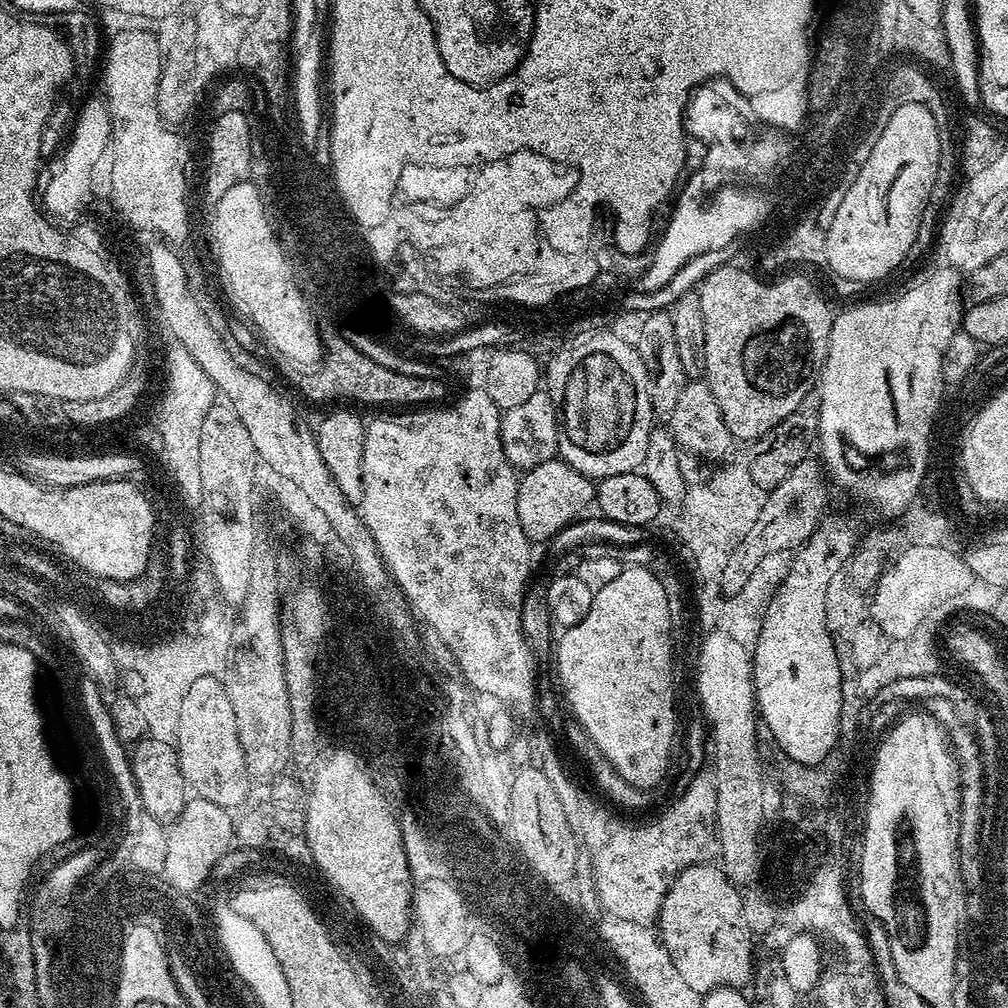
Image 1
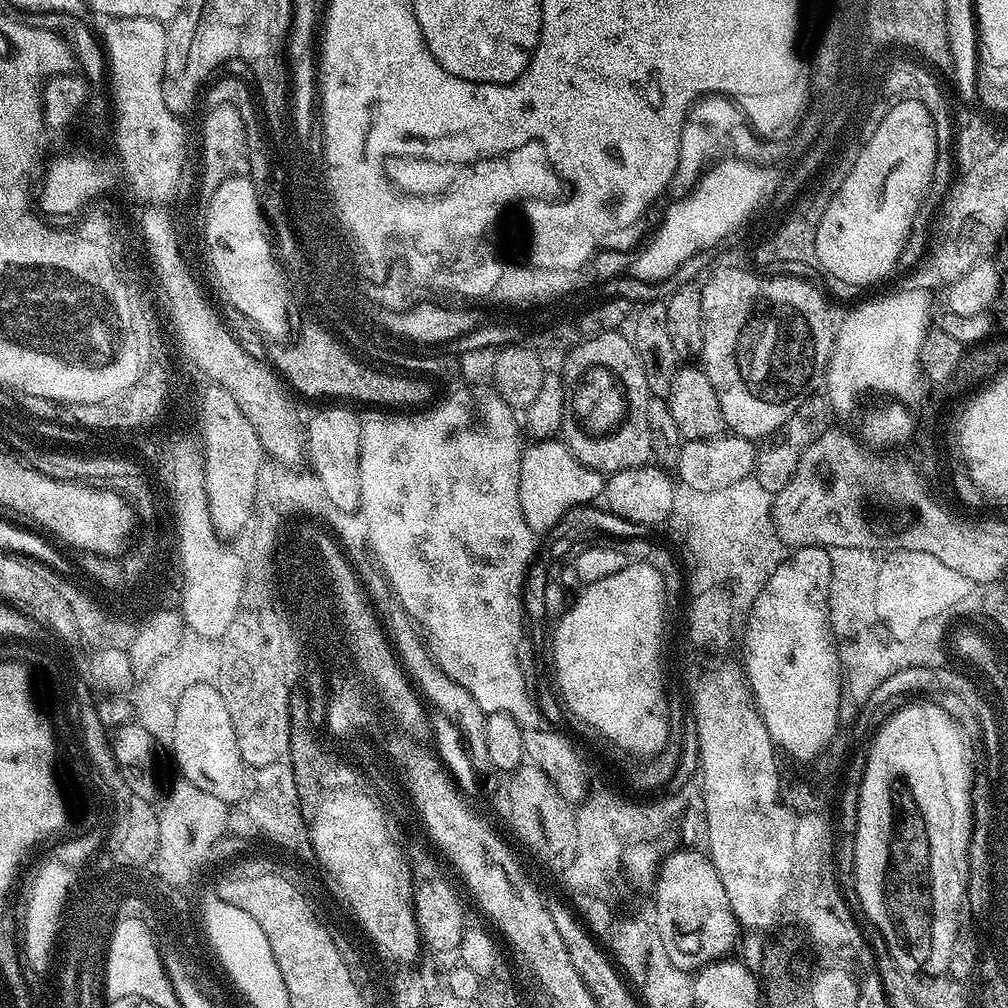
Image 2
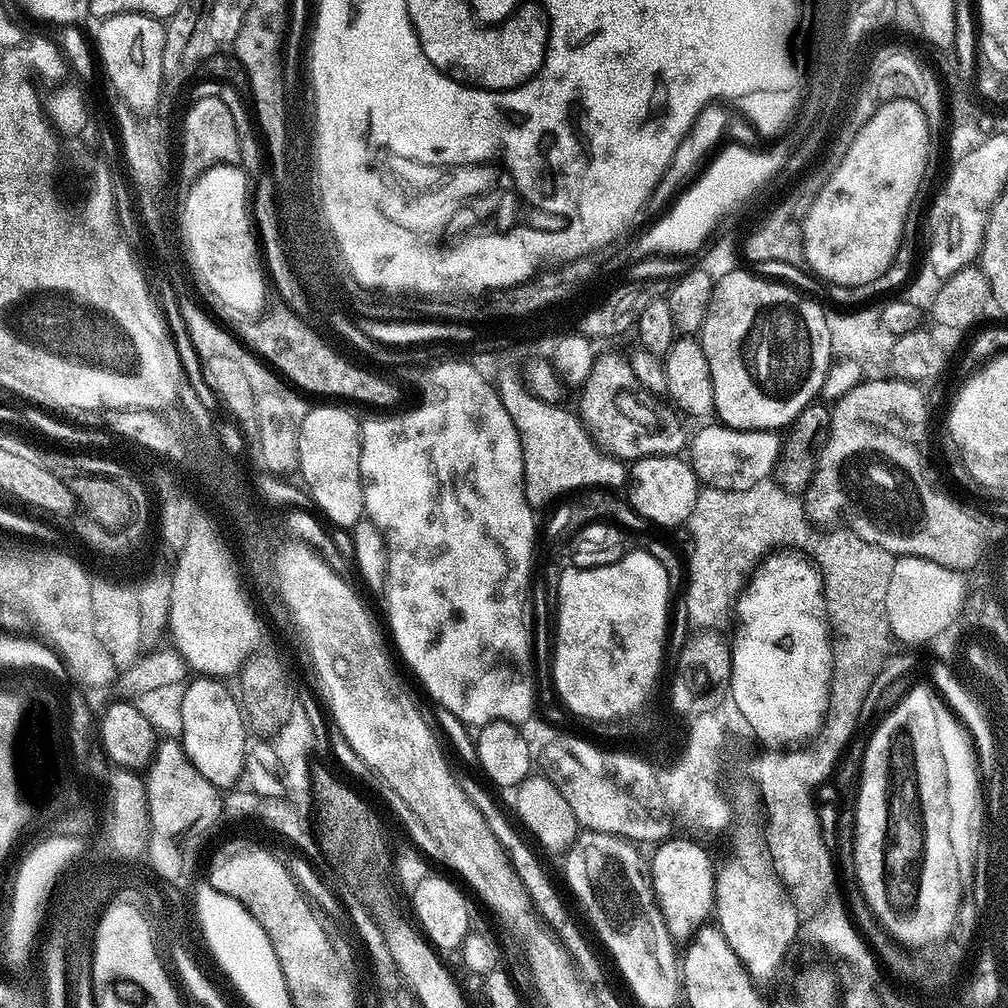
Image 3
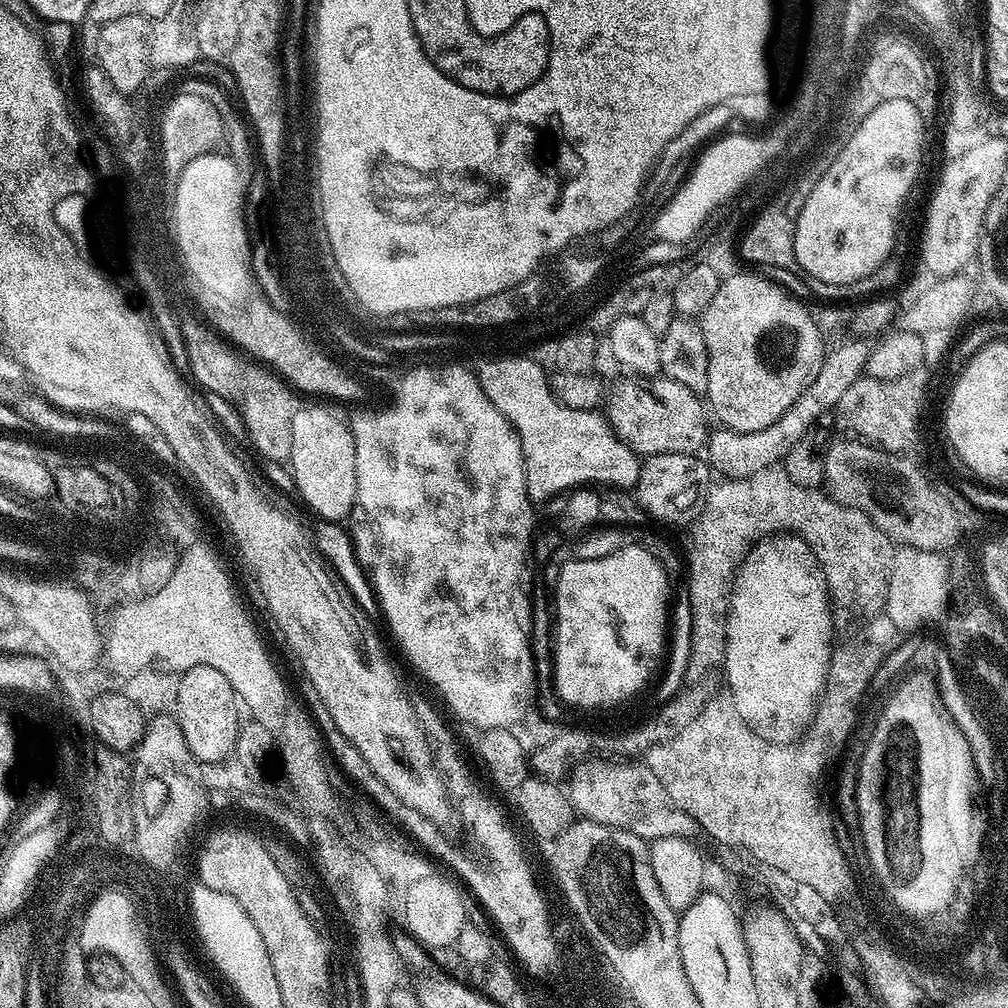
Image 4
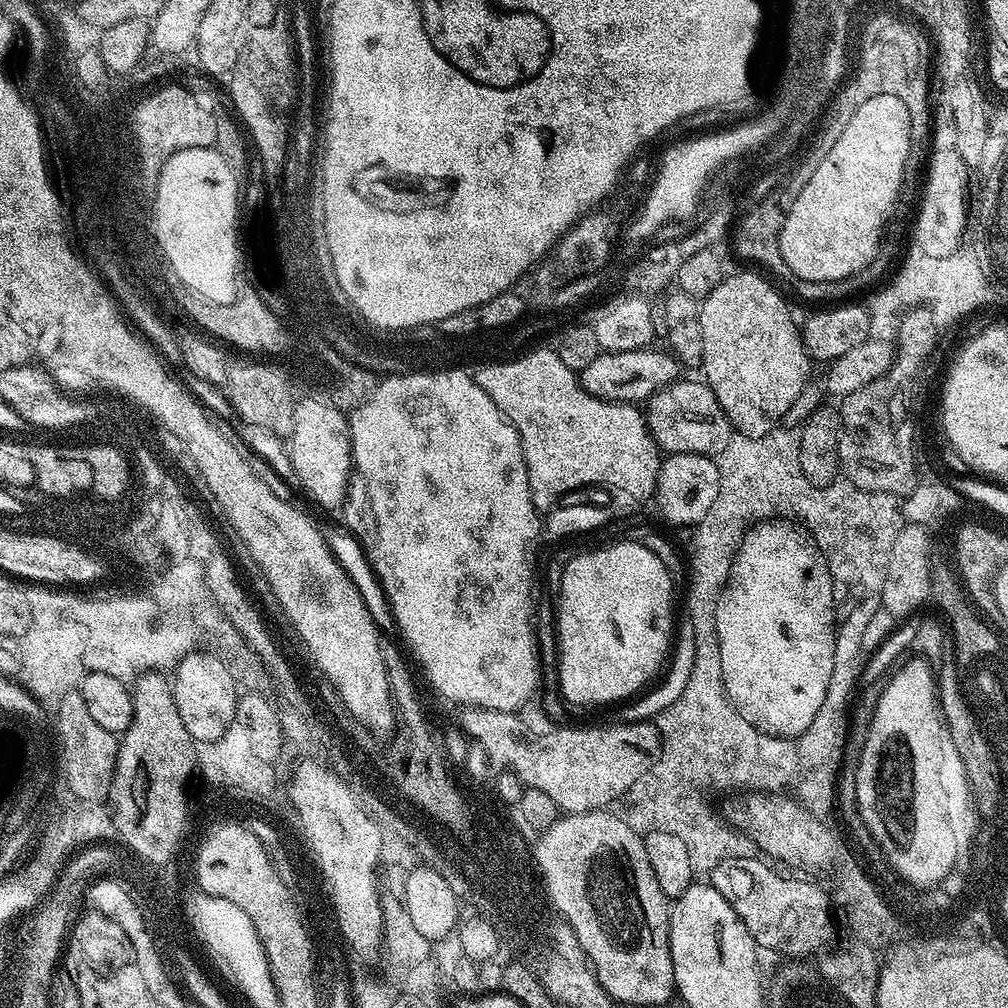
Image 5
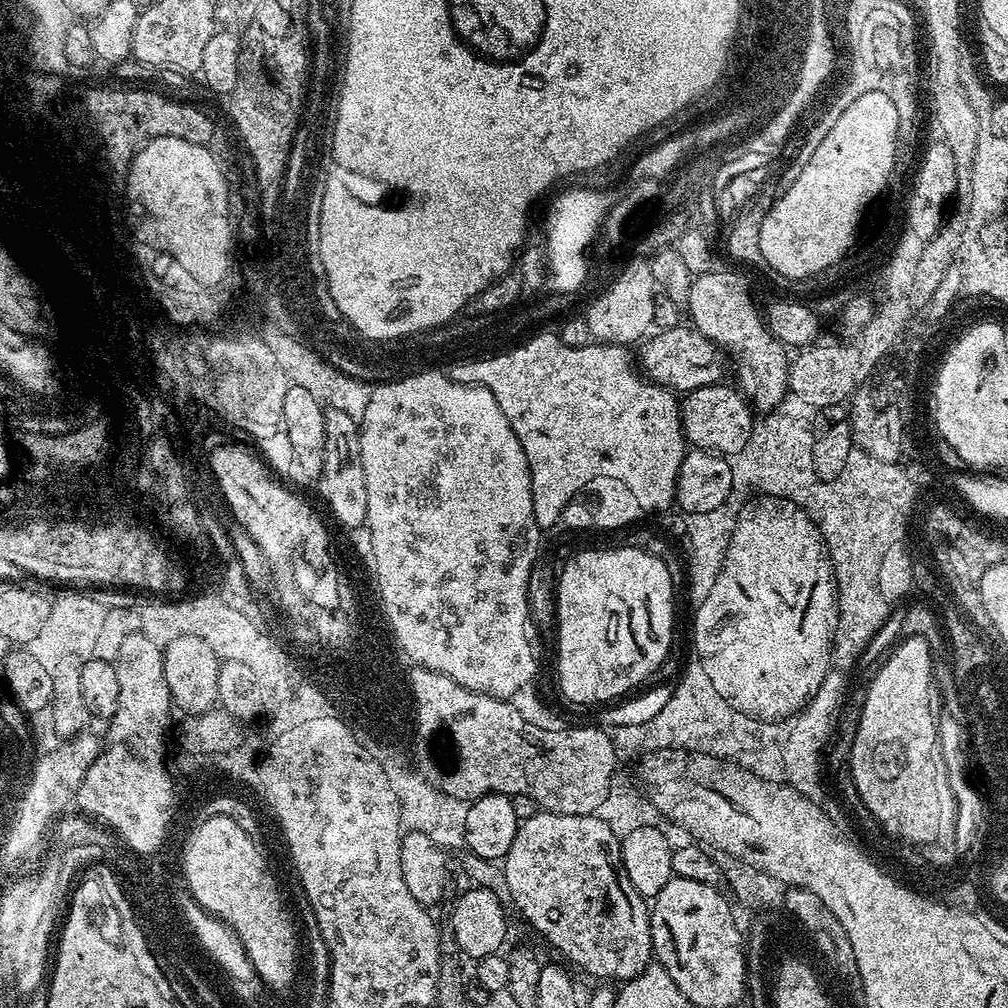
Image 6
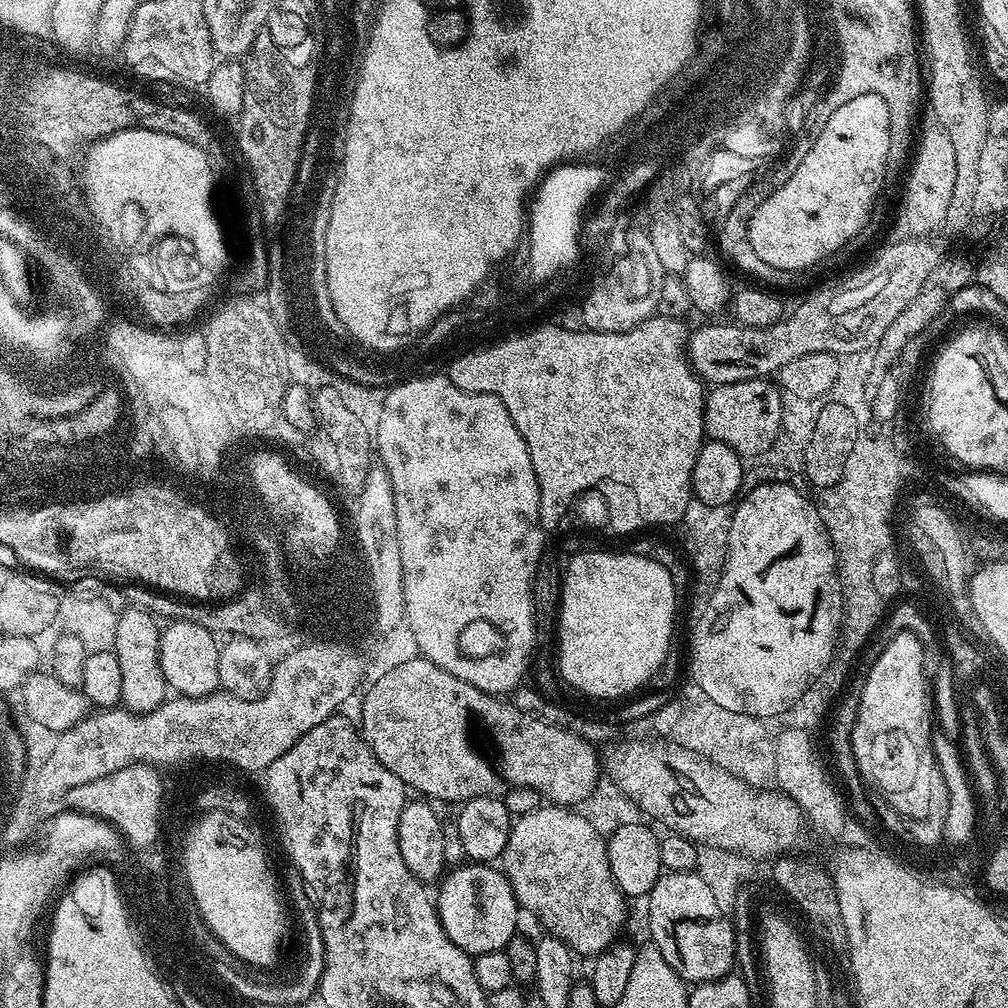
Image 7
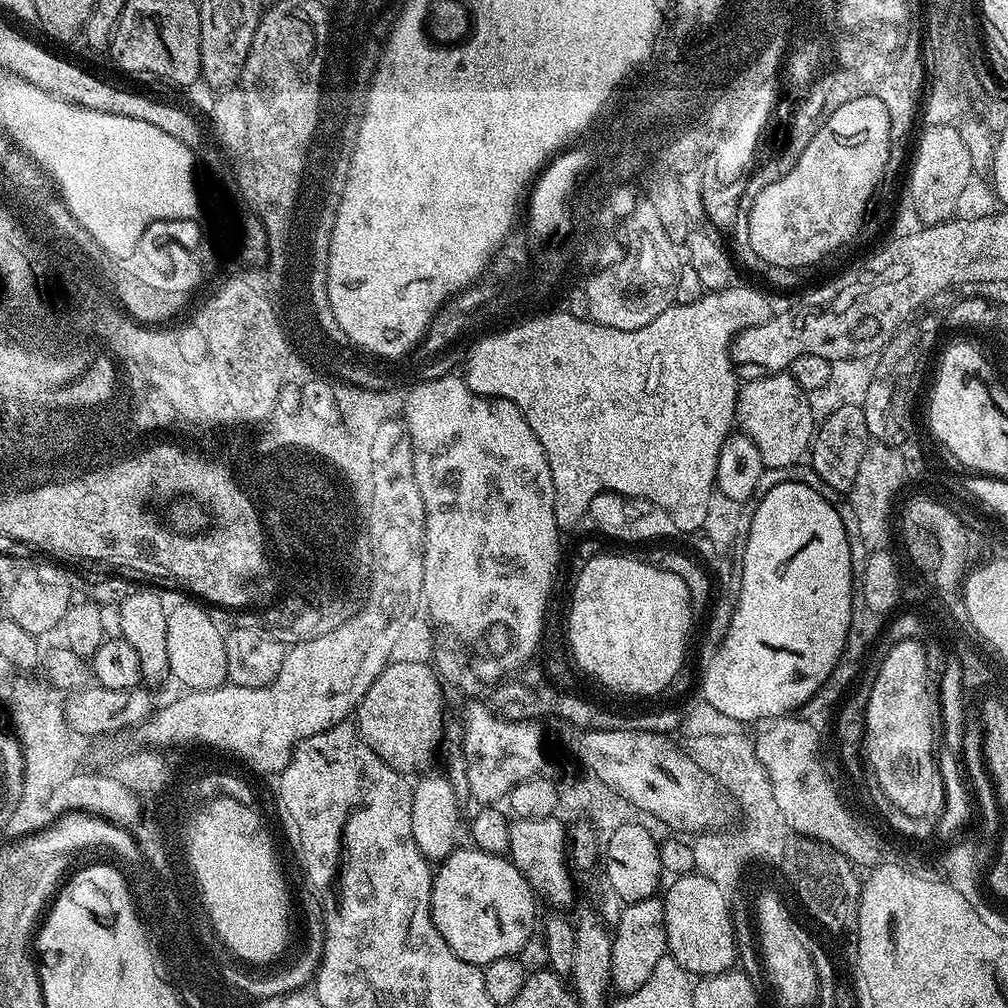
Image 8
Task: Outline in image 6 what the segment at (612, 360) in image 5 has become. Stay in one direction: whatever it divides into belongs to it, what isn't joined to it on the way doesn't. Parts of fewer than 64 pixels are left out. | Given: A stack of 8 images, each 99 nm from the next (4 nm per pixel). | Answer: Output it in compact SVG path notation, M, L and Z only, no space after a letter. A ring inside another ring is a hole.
M679 326L649 335L639 345L640 364L638 368L647 379L663 388L671 388L677 394L687 394L702 386L721 383L724 372L722 353L703 334L691 326ZM652 336L652 337L651 337Z

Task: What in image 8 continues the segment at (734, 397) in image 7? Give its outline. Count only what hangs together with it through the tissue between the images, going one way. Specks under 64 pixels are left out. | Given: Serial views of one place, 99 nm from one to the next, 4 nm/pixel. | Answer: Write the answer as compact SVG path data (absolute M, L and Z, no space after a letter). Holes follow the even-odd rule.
M787 371L757 380L746 380L736 393L734 424L757 447L765 468L785 468L809 451L814 431L812 408L804 401L806 392Z

